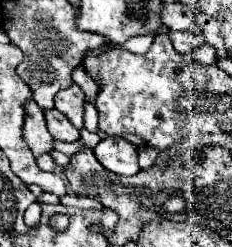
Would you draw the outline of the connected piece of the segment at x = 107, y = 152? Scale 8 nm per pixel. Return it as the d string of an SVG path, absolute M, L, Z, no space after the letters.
M106 137L94 147L94 155L100 165L112 173L136 175L140 171L136 147L122 137Z

